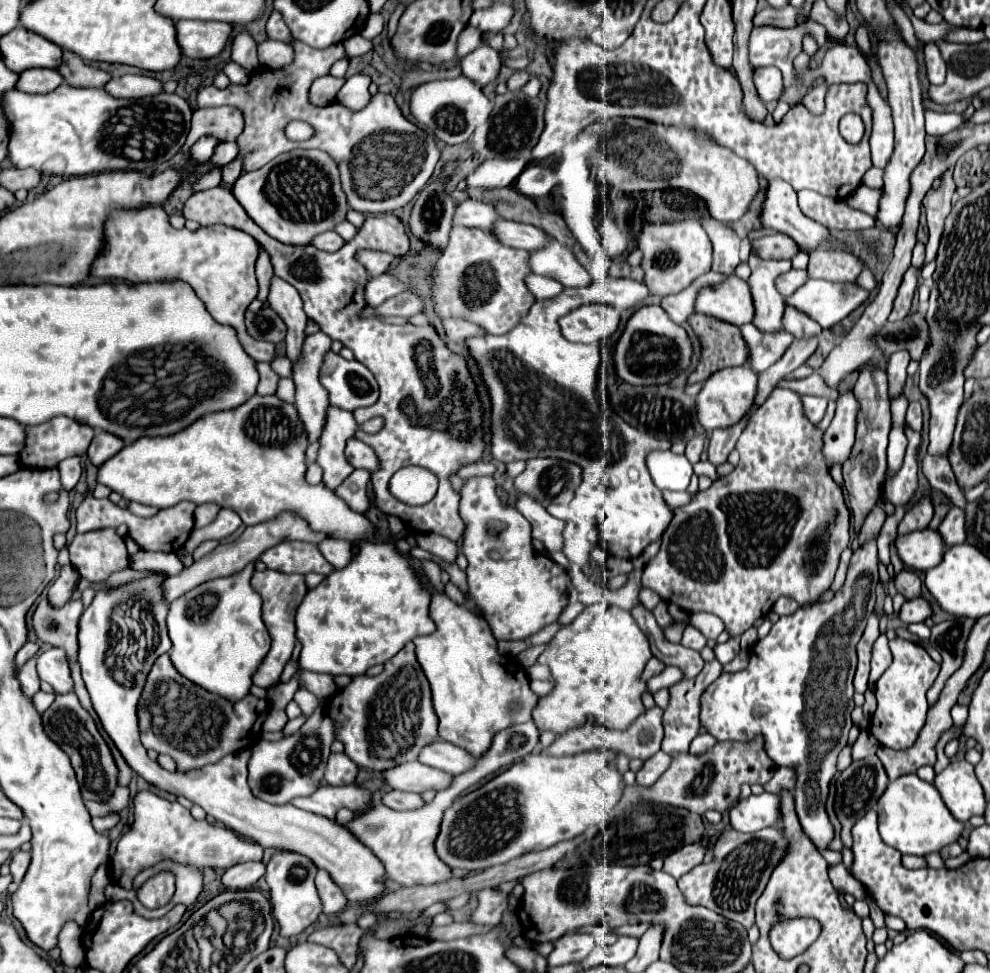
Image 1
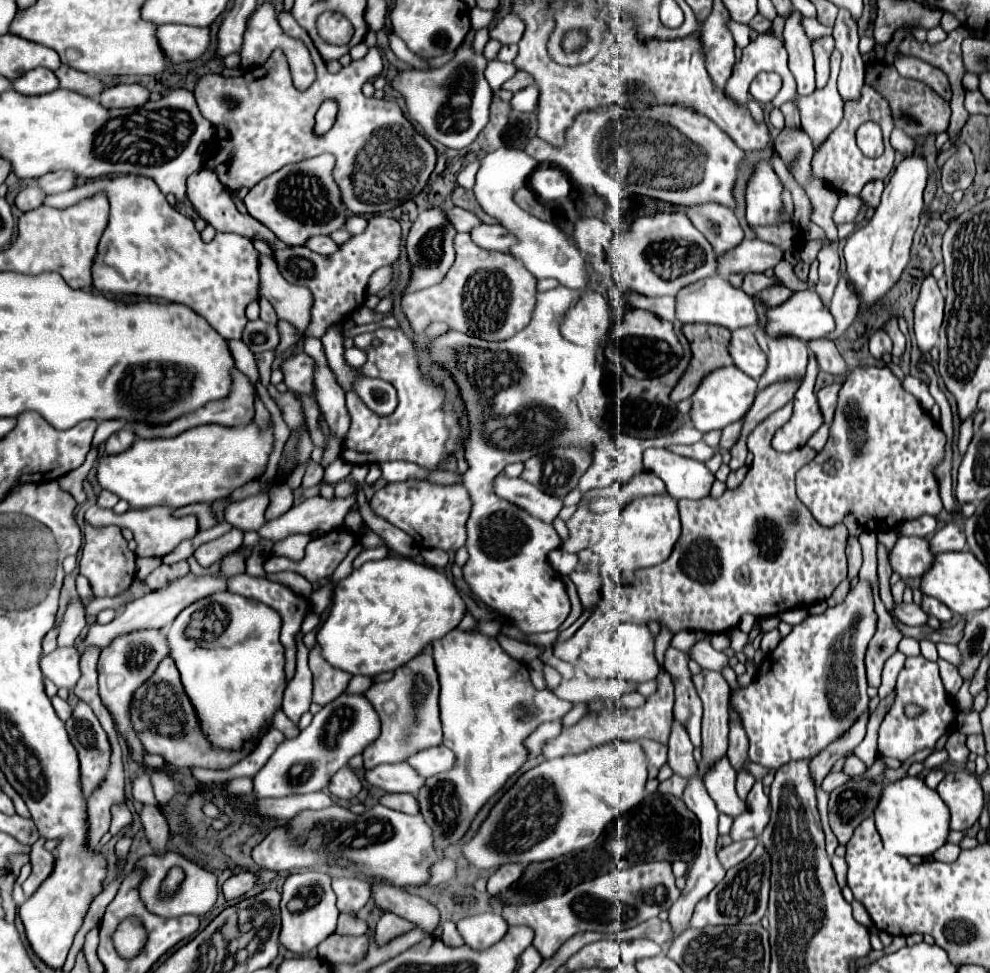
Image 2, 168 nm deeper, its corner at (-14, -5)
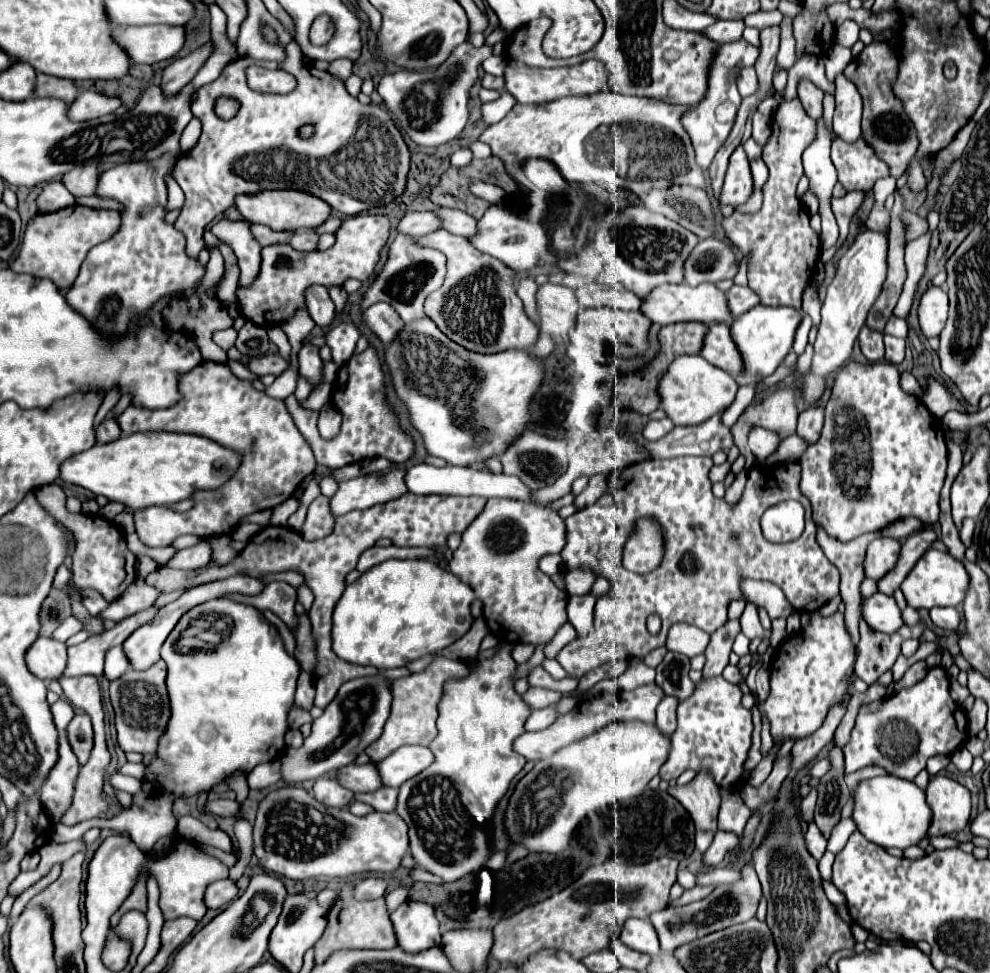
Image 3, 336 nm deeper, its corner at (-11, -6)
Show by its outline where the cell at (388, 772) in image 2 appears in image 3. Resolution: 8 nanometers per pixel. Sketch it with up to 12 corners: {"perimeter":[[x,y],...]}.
{"perimeter":[[347,764],[335,780],[351,792],[381,788],[373,764]]}

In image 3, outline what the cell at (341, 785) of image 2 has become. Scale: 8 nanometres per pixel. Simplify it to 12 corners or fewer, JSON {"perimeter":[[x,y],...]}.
{"perimeter":[[319,778],[313,796],[327,808],[345,808],[353,792]]}

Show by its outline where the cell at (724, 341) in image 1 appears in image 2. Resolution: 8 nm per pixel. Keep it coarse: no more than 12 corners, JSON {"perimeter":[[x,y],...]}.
{"perimeter":[[684,325],[692,363],[672,391],[688,399],[708,373],[734,365],[730,329]]}

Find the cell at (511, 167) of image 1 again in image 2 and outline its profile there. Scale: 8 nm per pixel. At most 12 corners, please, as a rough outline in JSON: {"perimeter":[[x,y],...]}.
{"perimeter":[[502,147],[480,161],[476,199],[518,237],[536,279],[584,289],[584,255],[512,201],[540,163]]}

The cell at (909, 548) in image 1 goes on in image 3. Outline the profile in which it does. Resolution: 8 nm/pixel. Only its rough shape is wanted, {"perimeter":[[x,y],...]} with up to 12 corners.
{"perimeter":[[873,540],[863,560],[865,578],[879,580],[899,556],[901,542]]}

